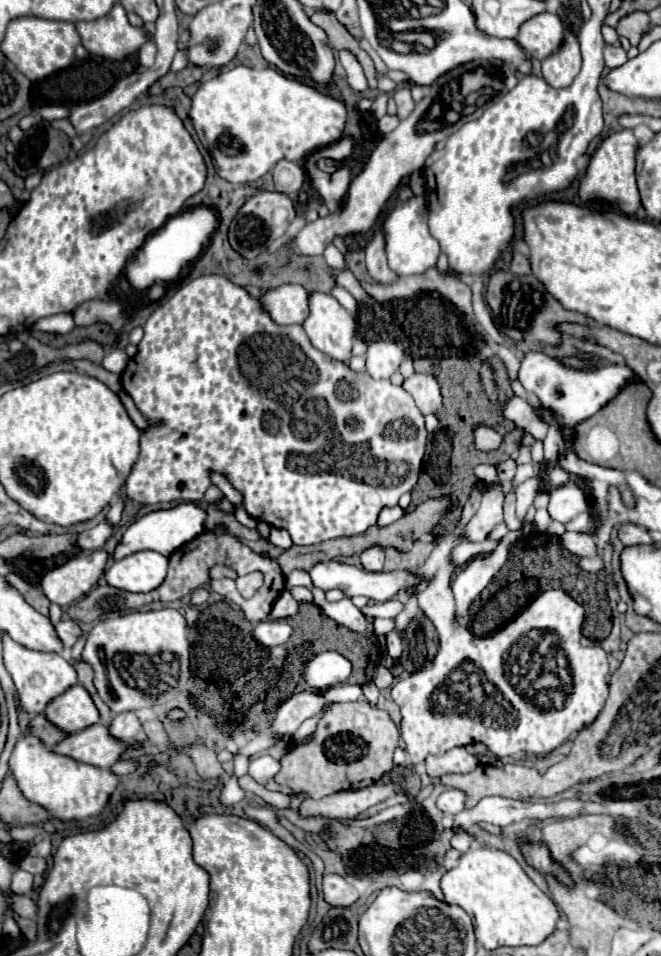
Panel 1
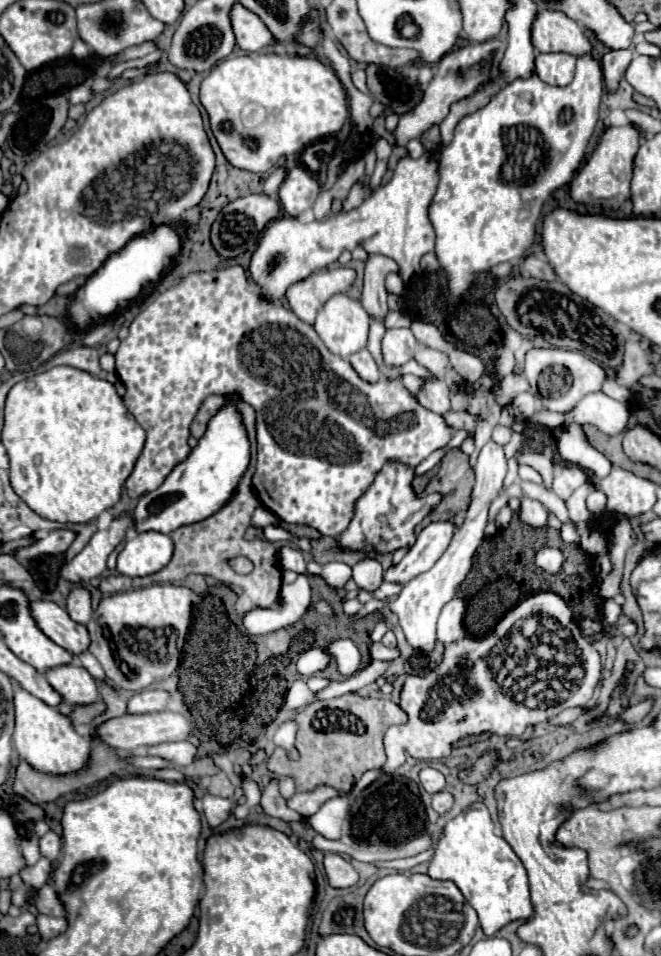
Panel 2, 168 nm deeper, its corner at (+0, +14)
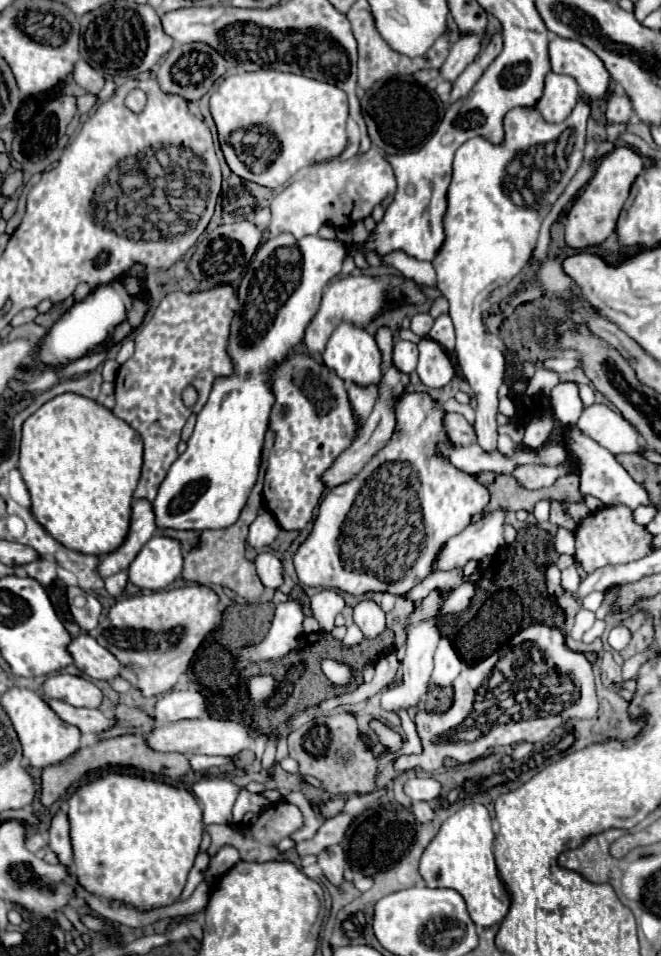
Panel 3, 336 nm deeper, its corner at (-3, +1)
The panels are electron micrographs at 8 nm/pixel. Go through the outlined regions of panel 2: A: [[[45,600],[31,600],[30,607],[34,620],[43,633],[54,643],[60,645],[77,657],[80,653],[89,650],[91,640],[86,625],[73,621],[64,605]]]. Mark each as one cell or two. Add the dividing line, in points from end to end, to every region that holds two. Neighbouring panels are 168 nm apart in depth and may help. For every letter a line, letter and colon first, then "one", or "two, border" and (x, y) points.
A: one

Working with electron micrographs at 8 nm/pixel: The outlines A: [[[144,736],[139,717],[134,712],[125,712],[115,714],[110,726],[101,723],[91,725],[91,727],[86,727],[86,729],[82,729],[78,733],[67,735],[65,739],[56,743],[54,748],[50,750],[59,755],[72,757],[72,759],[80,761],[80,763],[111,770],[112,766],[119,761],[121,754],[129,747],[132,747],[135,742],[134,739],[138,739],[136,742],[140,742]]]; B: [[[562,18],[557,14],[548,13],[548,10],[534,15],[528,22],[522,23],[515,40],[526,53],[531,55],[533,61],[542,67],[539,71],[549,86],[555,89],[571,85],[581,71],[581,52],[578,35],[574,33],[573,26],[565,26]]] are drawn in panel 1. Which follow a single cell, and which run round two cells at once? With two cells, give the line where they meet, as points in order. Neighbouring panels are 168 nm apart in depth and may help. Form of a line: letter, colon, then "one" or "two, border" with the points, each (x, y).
A: two, border (107, 726), (107, 730), (115, 738), (132, 743)
B: two, border (567, 27), (566, 33), (556, 50), (546, 56), (539, 64)

